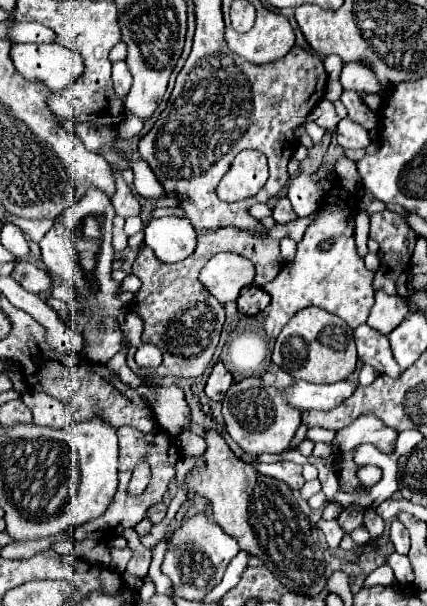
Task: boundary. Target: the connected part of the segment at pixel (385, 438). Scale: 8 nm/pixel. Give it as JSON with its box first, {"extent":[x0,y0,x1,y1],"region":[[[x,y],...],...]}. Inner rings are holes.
{"extent":[334,414,398,454],"region":[[[368,414],[368,416],[358,416],[358,420],[354,420],[354,424],[346,426],[342,432],[338,432],[334,438],[334,444],[336,444],[338,452],[342,452],[342,454],[350,452],[358,444],[372,444],[380,452],[392,454],[396,438],[398,438],[396,428],[384,426],[382,420]]]}

